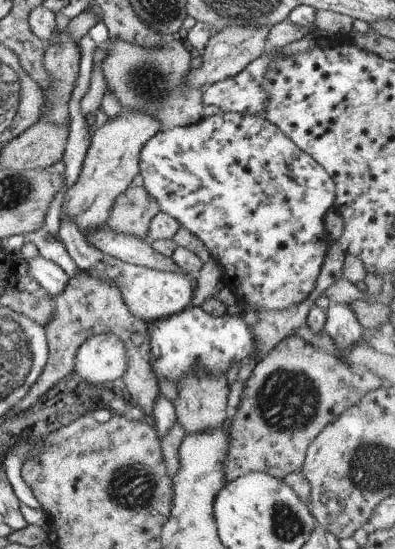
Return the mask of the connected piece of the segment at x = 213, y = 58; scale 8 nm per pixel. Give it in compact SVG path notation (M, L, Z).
M227 26L211 35L201 53L201 66L190 68L185 76L185 87L198 90L201 86L231 78L243 70L249 62L259 58L265 51L265 37L269 34L269 26Z

